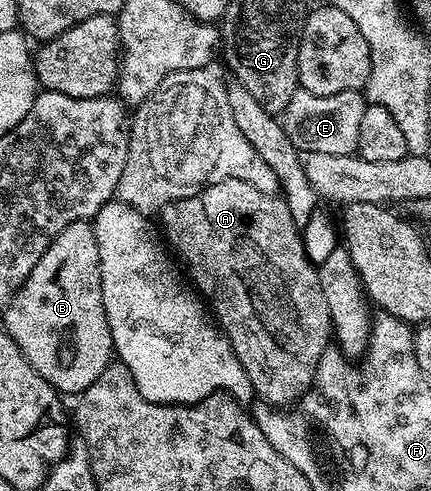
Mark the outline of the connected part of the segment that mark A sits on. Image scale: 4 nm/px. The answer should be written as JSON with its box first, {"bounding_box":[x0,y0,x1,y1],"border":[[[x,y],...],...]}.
{"bounding_box":[159,178,333,408],"border":[[[230,178],[191,197],[167,203],[159,220],[164,239],[187,268],[188,279],[202,297],[211,300],[210,309],[249,376],[252,391],[275,408],[285,408],[302,399],[314,385],[316,368],[333,331],[318,267],[307,256],[306,243],[287,202],[280,195],[253,188],[247,181]]]}

